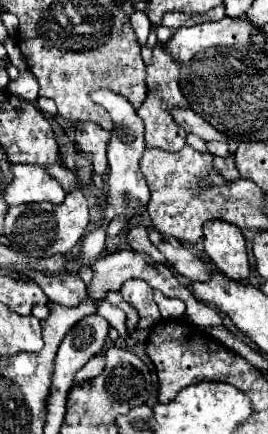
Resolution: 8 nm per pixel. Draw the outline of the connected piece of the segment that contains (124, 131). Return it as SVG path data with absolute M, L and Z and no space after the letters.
M99 89L91 93L91 99L99 105L103 105L109 115L113 117L113 133L111 133L111 141L109 141L109 193L107 193L107 203L115 209L117 217L123 217L125 211L129 209L129 205L133 201L139 201L139 207L129 215L129 217L137 217L139 211L143 211L149 203L149 187L139 171L139 159L143 155L145 149L145 141L143 141L143 121L139 119L139 115L135 113L135 109L131 107L131 103L121 97L119 93L113 93L109 89Z

